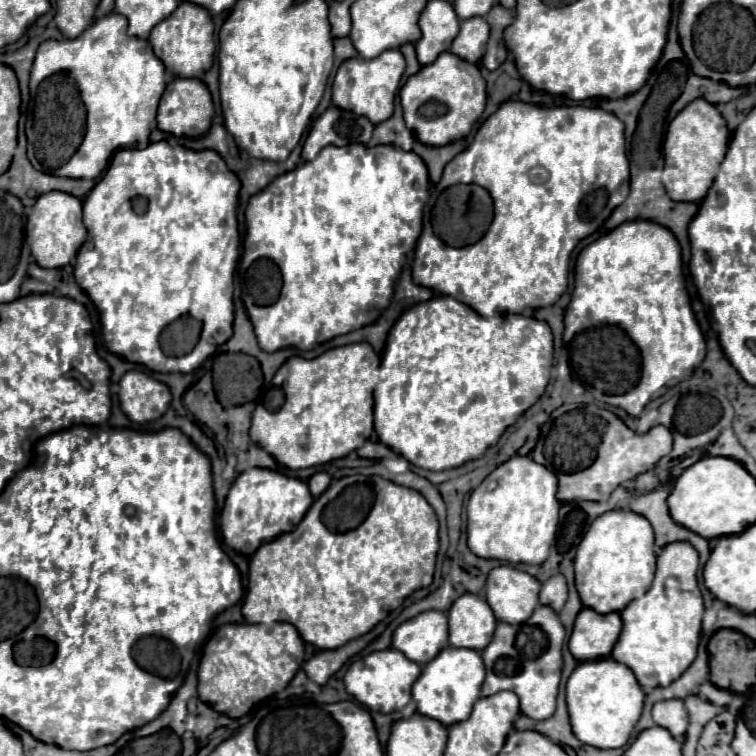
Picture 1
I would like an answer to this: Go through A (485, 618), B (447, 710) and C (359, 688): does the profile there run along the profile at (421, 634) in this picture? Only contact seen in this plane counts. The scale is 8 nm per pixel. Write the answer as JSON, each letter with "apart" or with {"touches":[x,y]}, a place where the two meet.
{"A":{"touches":[447,628]},"B":{"touches":[436,655]},"C":{"touches":[406,656]}}

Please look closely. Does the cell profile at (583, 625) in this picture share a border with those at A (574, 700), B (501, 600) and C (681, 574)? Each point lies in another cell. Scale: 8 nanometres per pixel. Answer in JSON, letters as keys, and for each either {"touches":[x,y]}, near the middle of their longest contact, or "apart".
{"A":{"touches":[593,659]},"B":"apart","C":{"touches":[618,635]}}

